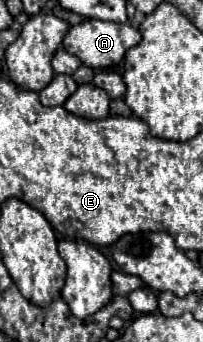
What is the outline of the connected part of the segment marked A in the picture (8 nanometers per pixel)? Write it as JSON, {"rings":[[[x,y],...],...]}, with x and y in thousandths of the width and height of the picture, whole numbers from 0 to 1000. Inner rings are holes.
{"rings":[[[438,56],[389,73],[360,73],[310,114],[320,149],[340,149],[350,161],[379,161],[409,178],[409,190],[448,202],[527,202],[527,196],[586,190],[616,155],[685,126],[695,126],[695,96],[635,67],[557,67],[557,61],[498,61],[498,56]]]}

